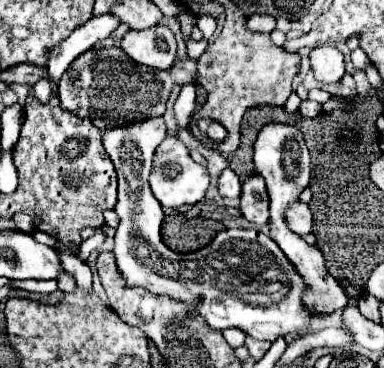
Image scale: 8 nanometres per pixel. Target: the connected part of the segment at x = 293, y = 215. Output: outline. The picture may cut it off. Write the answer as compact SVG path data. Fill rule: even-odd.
M296 202L296 206L290 206L290 210L286 210L286 218L290 230L294 230L296 234L306 236L312 232L312 212L308 204Z

